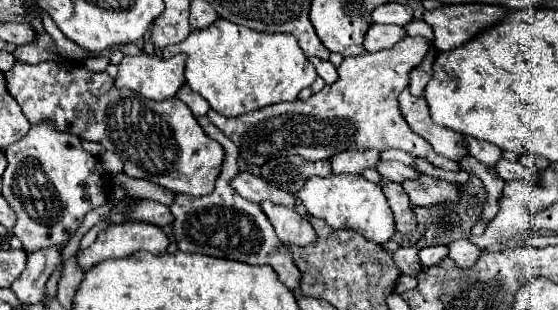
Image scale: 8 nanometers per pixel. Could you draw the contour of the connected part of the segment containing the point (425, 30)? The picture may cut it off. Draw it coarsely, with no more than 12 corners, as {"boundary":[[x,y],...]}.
{"boundary":[[424,20],[404,26],[408,36],[422,36],[432,46],[434,32]]}

